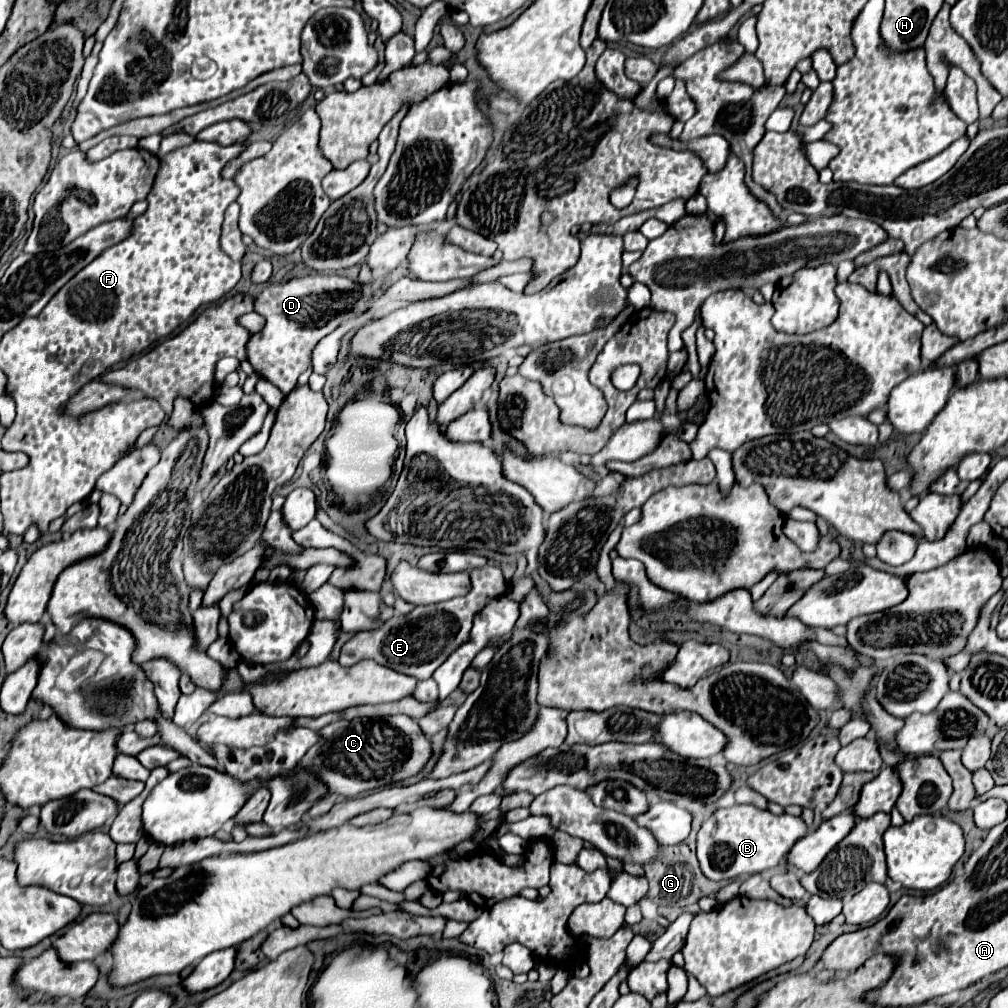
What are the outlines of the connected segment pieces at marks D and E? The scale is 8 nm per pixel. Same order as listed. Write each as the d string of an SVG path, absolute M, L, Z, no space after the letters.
M318 272L266 286L264 292L256 296L256 312L266 318L266 326L262 332L254 334L246 346L248 362L254 372L270 380L284 396L288 396L294 390L298 376L310 366L312 348L340 326L344 312L366 312L372 294L376 294L374 282L362 284L346 276Z
M482 566L470 570L472 588L462 598L452 598L440 604L428 604L428 606L416 606L406 616L392 616L386 620L380 628L358 632L352 640L348 640L340 654L342 666L354 666L360 660L374 660L386 668L392 668L400 674L412 676L416 680L428 680L434 670L458 648L462 642L470 638L470 628L474 614L486 606L488 600L504 596L508 590L508 582L504 580L504 574L498 566Z

